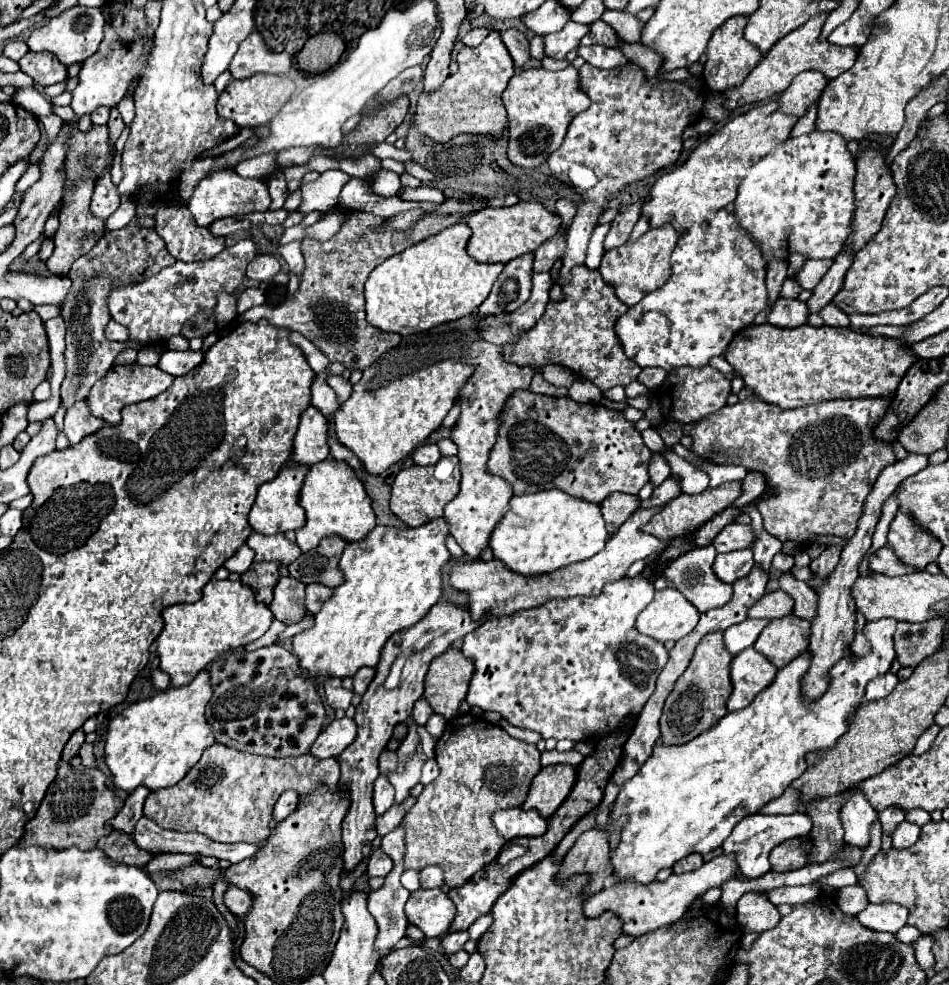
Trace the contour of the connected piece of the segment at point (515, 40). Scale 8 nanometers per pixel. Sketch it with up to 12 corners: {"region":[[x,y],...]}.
{"region":[[514,28],[502,30],[516,66],[524,66],[530,58],[528,38]]}

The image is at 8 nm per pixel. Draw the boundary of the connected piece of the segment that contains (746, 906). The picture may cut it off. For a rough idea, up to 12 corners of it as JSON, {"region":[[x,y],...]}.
{"region":[[746,892],[736,906],[744,932],[774,928],[782,916],[766,892]]}

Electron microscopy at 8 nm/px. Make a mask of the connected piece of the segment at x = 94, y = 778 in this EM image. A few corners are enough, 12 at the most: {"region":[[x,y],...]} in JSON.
{"region":[[60,762],[20,846],[90,850],[122,800]]}

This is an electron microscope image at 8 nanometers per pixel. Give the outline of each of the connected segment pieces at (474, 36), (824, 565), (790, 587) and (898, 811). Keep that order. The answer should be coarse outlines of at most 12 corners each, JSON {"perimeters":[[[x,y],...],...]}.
{"perimeters":[[[472,28],[462,42],[478,46],[488,36],[488,28]],[[832,544],[810,562],[818,580],[832,572],[842,546]],[[790,570],[778,578],[780,590],[794,598],[794,614],[812,620],[818,602],[806,582]],[[900,806],[878,812],[882,830],[892,834],[904,820]]]}

